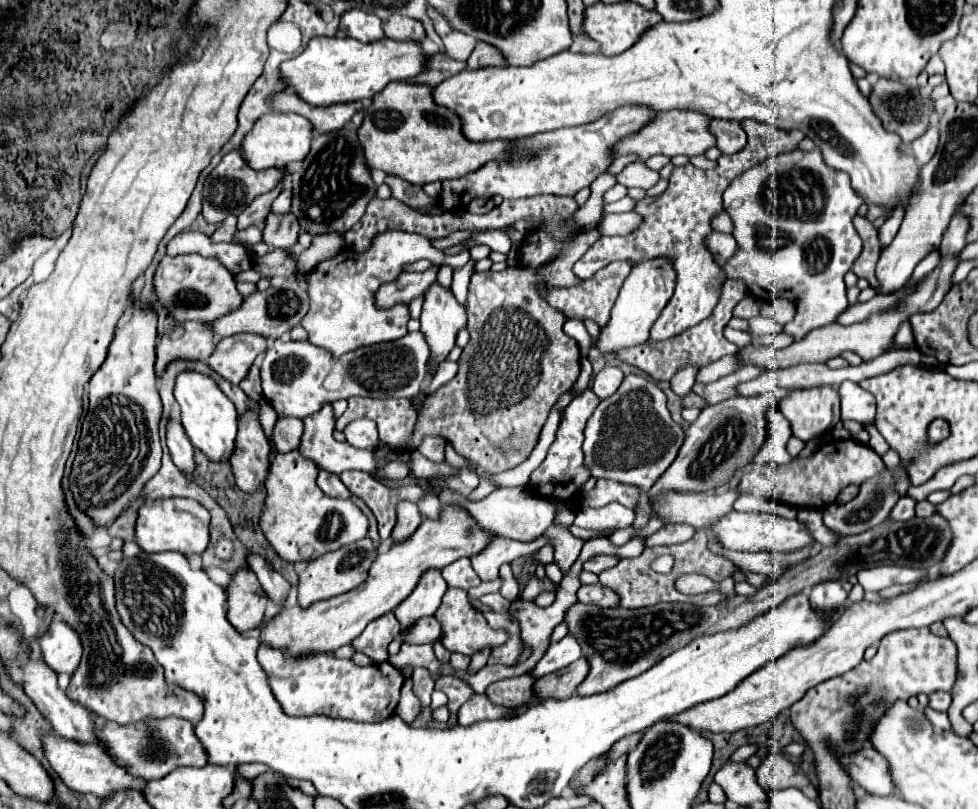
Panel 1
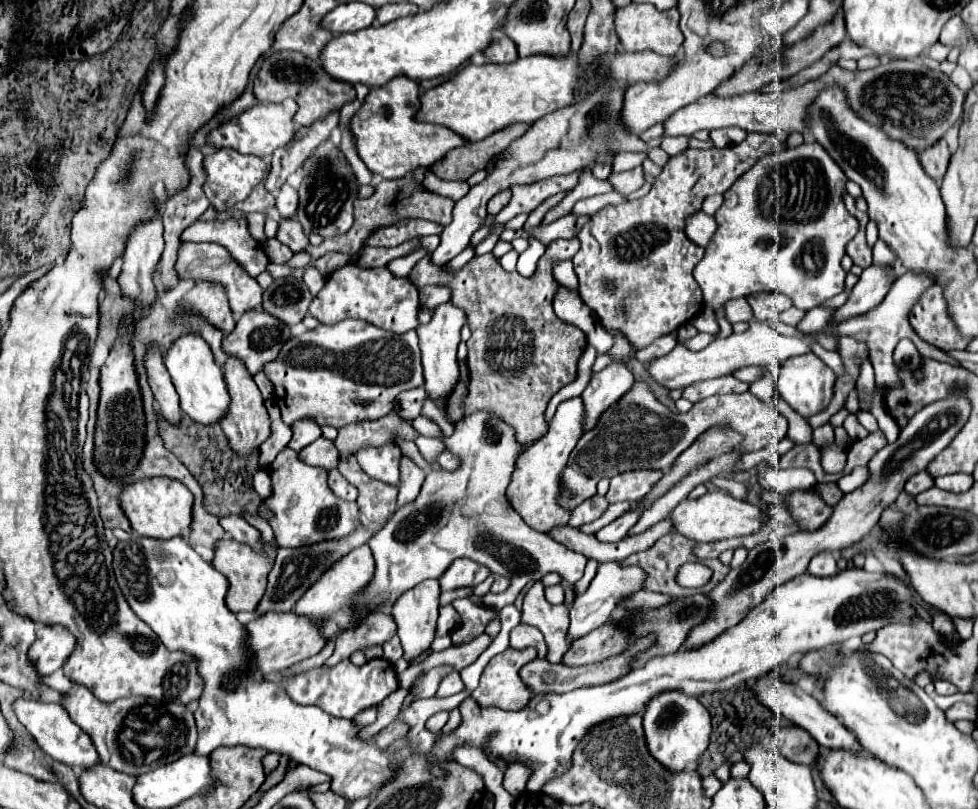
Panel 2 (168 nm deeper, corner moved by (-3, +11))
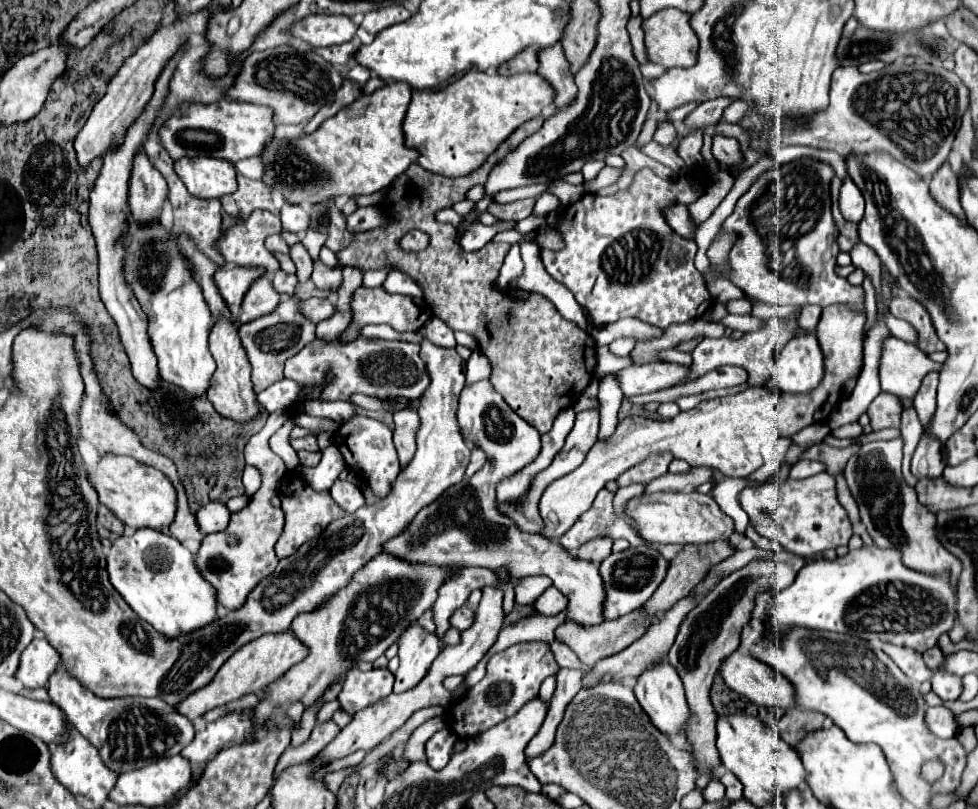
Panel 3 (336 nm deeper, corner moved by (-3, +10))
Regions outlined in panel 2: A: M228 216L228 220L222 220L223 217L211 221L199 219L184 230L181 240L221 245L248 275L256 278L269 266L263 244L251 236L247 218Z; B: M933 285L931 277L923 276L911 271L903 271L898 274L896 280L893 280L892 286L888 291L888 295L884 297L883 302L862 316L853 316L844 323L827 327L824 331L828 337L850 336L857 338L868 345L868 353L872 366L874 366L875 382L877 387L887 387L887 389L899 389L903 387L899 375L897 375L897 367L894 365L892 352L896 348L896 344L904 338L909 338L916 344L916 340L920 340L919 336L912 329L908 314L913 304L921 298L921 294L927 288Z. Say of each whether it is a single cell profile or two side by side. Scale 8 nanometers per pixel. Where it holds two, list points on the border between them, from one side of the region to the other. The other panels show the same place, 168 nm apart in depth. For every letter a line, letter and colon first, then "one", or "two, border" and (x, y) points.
A: one
B: one

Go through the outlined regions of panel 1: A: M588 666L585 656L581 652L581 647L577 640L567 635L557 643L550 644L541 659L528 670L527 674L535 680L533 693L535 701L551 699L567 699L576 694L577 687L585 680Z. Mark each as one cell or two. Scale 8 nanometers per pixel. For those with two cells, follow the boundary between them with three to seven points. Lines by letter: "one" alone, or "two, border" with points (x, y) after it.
A: two, border (582, 655), (566, 666), (535, 680)

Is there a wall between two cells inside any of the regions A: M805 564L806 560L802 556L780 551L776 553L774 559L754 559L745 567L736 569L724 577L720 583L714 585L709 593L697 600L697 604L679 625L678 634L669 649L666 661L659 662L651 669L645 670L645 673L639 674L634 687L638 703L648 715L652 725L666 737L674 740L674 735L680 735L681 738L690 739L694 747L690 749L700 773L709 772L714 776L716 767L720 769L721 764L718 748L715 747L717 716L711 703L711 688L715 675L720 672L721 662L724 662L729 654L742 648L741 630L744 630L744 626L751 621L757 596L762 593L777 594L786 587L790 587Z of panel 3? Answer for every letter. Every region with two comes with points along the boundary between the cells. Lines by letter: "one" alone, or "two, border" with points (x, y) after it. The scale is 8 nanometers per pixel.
A: two, border (666, 660), (675, 670), (681, 681), (685, 699), (691, 713), (684, 725), (684, 737)

